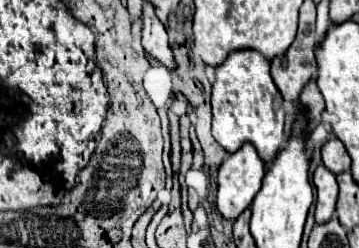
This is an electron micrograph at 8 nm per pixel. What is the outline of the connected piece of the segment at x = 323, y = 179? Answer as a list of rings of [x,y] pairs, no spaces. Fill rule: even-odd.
[[[324,166],[316,168],[312,182],[316,186],[316,224],[322,224],[328,222],[334,214],[338,200],[338,184],[336,184],[336,176]]]

